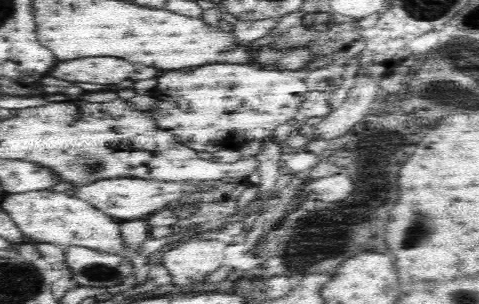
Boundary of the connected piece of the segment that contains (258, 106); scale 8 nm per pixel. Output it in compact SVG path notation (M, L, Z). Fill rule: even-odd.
M220 64L220 66L202 66L194 72L166 72L158 78L156 99L160 102L152 109L152 117L157 126L170 130L189 148L197 152L220 152L224 149L239 150L246 142L264 141L273 138L275 128L299 117L301 102L304 102L308 85L296 77L294 72L284 70L262 70L250 64Z

